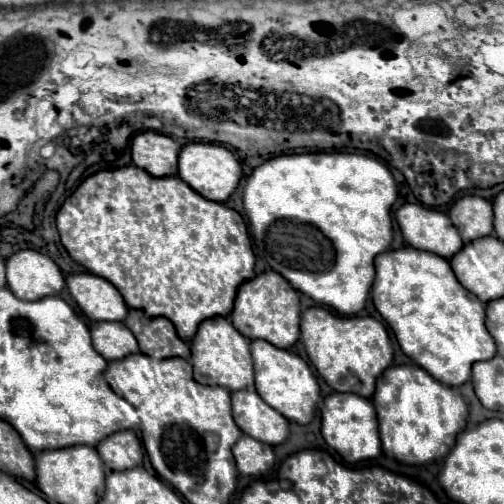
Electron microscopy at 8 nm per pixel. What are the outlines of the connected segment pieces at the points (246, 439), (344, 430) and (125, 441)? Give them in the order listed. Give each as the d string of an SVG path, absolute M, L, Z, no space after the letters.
M243 434L233 446L237 468L243 476L269 476L275 466L273 446Z
M333 392L323 400L321 408L321 434L325 442L341 454L347 462L361 462L377 458L381 454L377 414L369 398L357 396L353 392Z
M133 430L113 432L95 448L105 466L111 470L127 470L143 462L143 444Z

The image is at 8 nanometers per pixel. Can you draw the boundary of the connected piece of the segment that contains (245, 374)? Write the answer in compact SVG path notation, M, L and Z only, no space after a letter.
M215 316L213 320L203 320L199 324L197 334L191 340L191 352L193 352L191 364L193 364L195 380L207 386L223 386L231 392L237 388L255 388L249 342L251 340L241 336L241 332L237 332L233 324L223 316Z

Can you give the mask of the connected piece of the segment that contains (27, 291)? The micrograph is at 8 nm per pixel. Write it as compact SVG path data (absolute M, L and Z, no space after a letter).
M19 250L7 258L7 288L21 300L41 300L59 294L65 278L59 266L35 250Z

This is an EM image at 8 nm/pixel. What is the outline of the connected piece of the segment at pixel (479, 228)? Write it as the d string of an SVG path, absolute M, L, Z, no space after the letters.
M481 196L459 198L449 210L449 218L463 242L493 234L493 208Z

